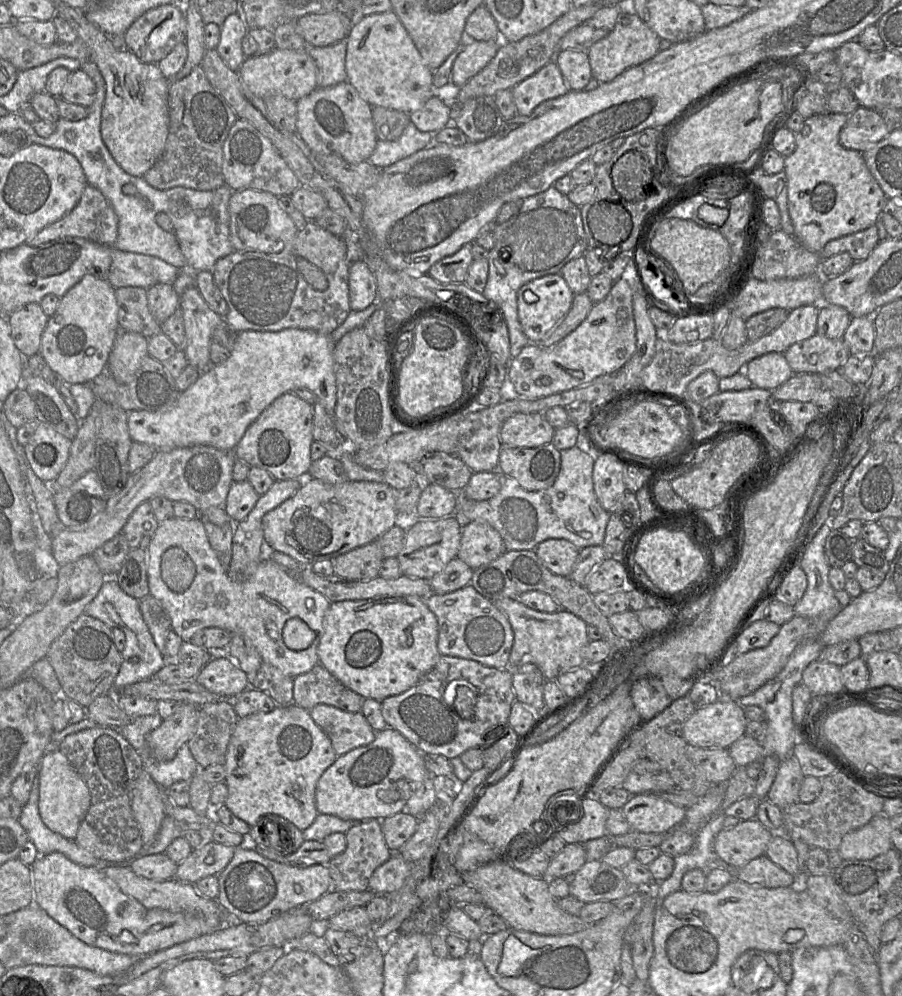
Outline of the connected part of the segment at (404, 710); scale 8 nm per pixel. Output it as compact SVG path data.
M440 655L434 667L413 687L381 701L381 711L387 727L402 734L424 755L441 755L450 760L460 757L468 749L480 747L488 729L508 724L515 700L510 668L496 669L471 659Z

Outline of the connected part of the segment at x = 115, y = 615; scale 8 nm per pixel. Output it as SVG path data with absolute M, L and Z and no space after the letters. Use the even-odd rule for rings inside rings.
M107 577L95 598L86 606L84 614L97 618L110 628L120 628L125 634L125 646L122 650L122 663L114 680L114 691L125 686L141 682L155 675L167 662L160 652L142 618L139 600L126 594L115 577Z

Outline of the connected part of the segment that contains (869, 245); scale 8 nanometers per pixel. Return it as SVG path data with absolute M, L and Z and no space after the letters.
M875 225L826 243L819 253L821 259L847 252L854 261L865 260L879 242L878 229Z

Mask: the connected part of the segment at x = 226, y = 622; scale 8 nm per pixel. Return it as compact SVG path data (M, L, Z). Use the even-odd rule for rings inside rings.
M200 515L193 519L172 517L159 523L147 547L147 579L149 594L160 601L171 620L171 629L184 642L190 641L201 629L217 627L247 636L258 651L262 662L278 668L291 678L307 673L319 663L318 646L324 632L324 617L331 602L322 593L309 587L269 558L262 559L249 578L233 579L210 546ZM207 585L211 585L211 592L206 591ZM293 617L301 618L316 633L311 645L304 650L292 650L284 643L283 628L287 620Z

